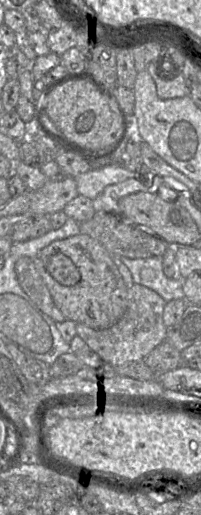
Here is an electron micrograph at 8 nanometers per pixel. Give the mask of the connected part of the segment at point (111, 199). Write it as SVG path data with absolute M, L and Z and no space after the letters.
M155 175L150 187L145 186L140 180L129 178L120 183L107 186L94 200L93 206L96 212L115 212L119 214L119 200L136 192L148 192L156 194L159 187L170 185L160 175Z

